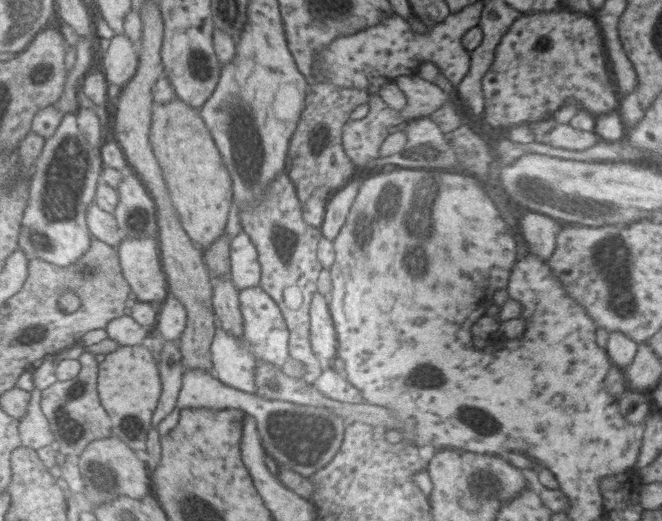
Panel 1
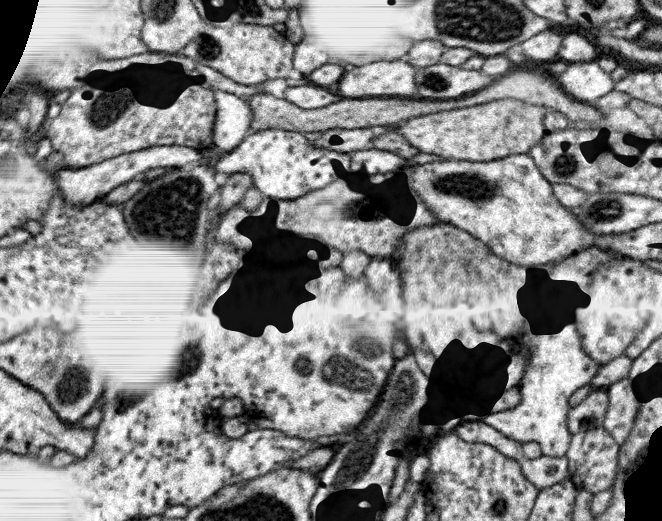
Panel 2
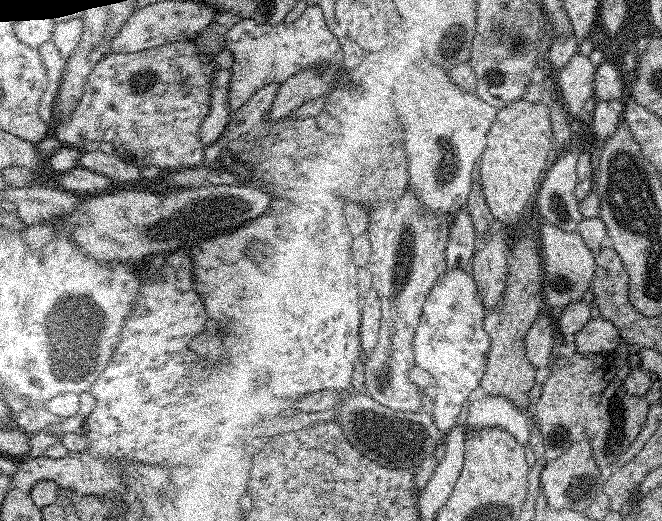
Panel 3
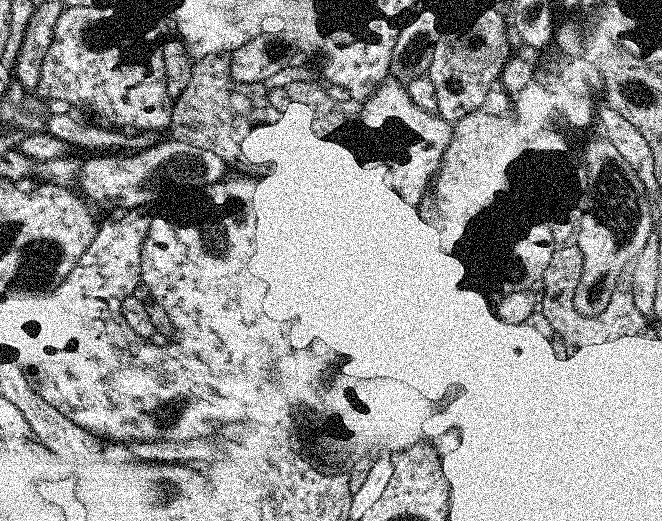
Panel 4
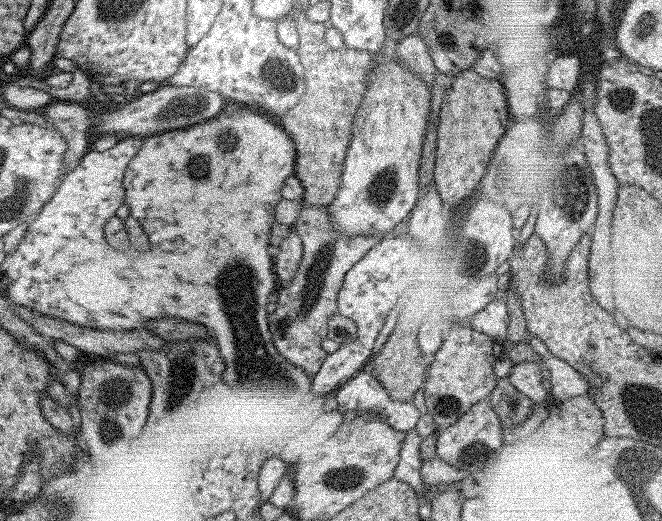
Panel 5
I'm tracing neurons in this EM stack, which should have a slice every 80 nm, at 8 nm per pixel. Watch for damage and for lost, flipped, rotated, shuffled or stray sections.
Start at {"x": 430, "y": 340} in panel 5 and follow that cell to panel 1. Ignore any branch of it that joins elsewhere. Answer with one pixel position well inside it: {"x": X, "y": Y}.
{"x": 170, "y": 317}

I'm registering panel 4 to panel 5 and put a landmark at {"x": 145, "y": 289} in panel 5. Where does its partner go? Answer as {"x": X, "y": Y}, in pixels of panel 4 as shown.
{"x": 185, "y": 388}

